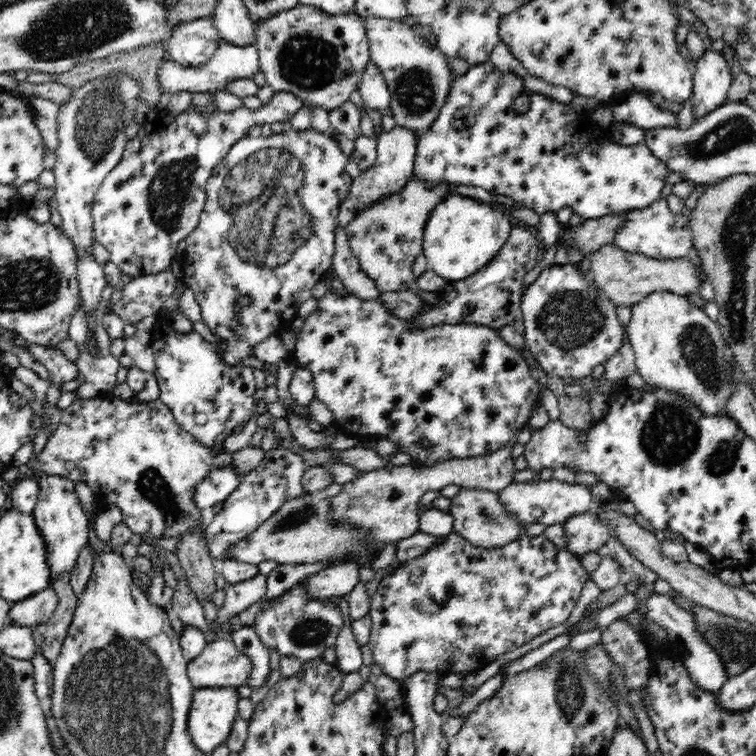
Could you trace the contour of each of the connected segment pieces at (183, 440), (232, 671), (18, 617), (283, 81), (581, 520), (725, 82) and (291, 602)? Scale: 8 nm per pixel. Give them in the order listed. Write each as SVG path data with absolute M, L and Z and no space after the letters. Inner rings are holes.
M115 396L112 400L80 398L61 411L60 426L37 458L46 475L85 483L99 503L115 504L122 511L125 525L144 538L180 538L200 528L203 524L201 509L195 504L194 492L213 468L214 449L203 446L186 432L160 399L134 404L134 399L122 402Z
M220 635L218 639L209 642L202 652L196 658L189 661L187 666L187 675L192 683L193 688L208 688L208 687L236 687L246 684L248 675L252 670L252 663L238 649L228 636Z
M52 587L46 588L23 601L15 602L9 608L8 623L32 628L41 626L48 622L58 602L56 591Z
M299 5L291 10L284 10L278 12L275 15L265 18L264 22L260 22L258 26L255 26L255 45L259 54L259 68L260 71L264 73L266 82L268 86L272 86L277 93L286 92L296 95L297 98L300 98L300 101L304 104L311 104L316 107L322 107L322 109L330 112L339 108L341 105L344 105L346 102L349 102L355 98L355 94L358 87L358 82L364 74L364 68L366 68L368 62L371 60L369 55L369 43L368 38L366 37L366 26L364 25L363 19L358 15L329 15L322 10L319 10L315 7L310 7L306 5Z
M592 511L568 518L563 524L567 549L576 556L598 550L610 538L607 526Z
M706 50L691 65L694 71L692 112L696 120L723 106L733 77L722 52Z
M299 582L262 608L253 627L269 649L275 648L280 656L292 656L308 662L321 657L323 652L334 646L344 625L344 617L335 598L309 598L306 587Z

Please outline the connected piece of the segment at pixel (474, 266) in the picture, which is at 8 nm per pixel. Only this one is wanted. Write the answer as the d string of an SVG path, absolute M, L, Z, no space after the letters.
M459 194L448 195L432 210L424 226L423 253L427 258L427 268L435 271L447 282L458 282L478 273L497 256L509 240L513 226L506 209L491 202L479 201Z

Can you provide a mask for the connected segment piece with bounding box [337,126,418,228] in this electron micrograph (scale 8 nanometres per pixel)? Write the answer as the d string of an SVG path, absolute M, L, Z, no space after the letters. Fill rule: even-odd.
M395 126L388 132L379 134L377 140L377 157L375 163L367 170L360 173L352 180L348 196L340 203L338 208L339 226L346 228L362 210L368 206L400 192L408 180L413 176L414 159L416 158L416 147L418 136L413 130Z

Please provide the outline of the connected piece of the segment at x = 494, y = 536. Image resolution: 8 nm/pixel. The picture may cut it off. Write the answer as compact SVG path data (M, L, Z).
M466 489L453 498L450 498L452 509L450 514L453 517L453 530L464 537L464 540L478 548L500 548L506 546L508 542L514 542L522 538L522 526L528 526L521 522L516 516L509 514L505 506L502 505L498 493L488 490Z

